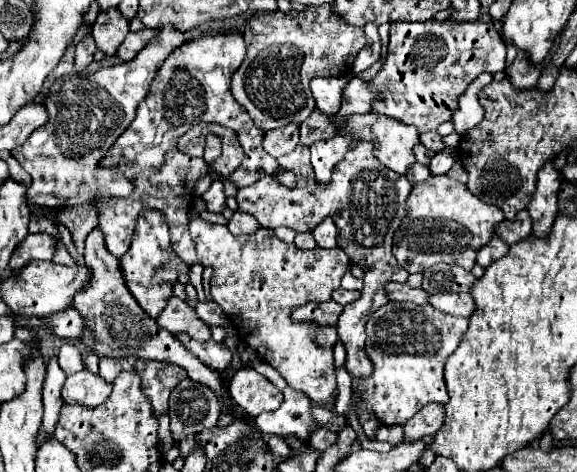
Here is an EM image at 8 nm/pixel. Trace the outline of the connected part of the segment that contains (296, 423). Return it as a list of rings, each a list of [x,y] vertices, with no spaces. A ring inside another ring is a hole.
[[[293,388],[283,390],[285,402],[275,412],[263,412],[255,418],[255,424],[265,434],[279,434],[279,436],[295,436],[301,442],[307,442],[311,434],[319,428],[319,424],[311,416],[311,406],[319,406],[311,402],[307,396]]]

